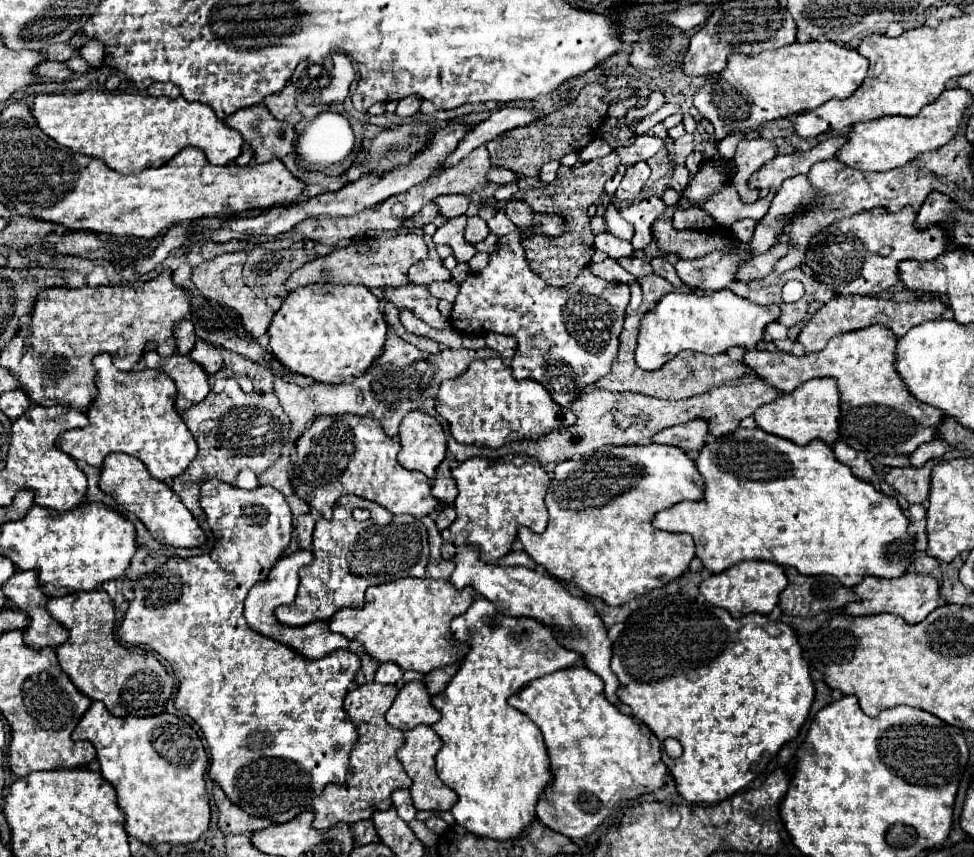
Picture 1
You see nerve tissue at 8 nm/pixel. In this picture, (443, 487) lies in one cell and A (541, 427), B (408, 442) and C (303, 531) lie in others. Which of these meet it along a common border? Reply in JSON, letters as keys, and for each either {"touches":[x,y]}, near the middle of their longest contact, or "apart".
{"A":"apart","B":{"touches":[437,469]},"C":"apart"}

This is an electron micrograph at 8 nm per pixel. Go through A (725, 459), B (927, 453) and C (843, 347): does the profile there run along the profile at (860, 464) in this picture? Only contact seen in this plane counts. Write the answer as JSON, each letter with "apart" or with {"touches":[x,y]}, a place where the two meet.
{"A":{"touches":[848,467]},"B":"apart","C":{"touches":[853,447]}}

